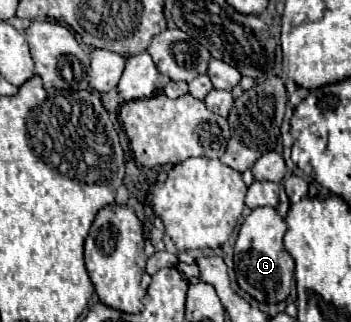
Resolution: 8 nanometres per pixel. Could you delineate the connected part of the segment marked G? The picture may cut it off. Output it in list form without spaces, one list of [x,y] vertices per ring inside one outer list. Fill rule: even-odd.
[[[274,207],[254,209],[240,225],[240,233],[238,233],[236,247],[234,247],[234,269],[236,269],[238,285],[260,303],[280,303],[290,293],[290,285],[294,279],[294,259],[284,249],[284,243],[282,243],[284,233],[286,233],[286,221],[282,219],[282,215]]]

